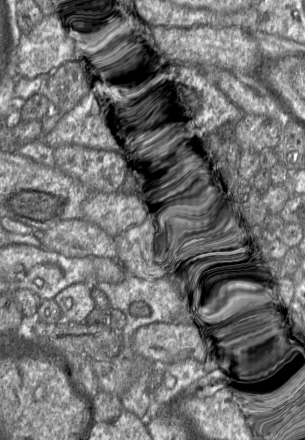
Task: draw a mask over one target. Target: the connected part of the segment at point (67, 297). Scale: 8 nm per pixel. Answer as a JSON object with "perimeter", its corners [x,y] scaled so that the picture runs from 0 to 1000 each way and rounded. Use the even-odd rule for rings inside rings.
{"perimeter":[[[246,643],[177,675],[203,707],[210,727],[282,734],[285,718],[315,698],[302,675],[308,652],[315,650],[302,645]]]}

